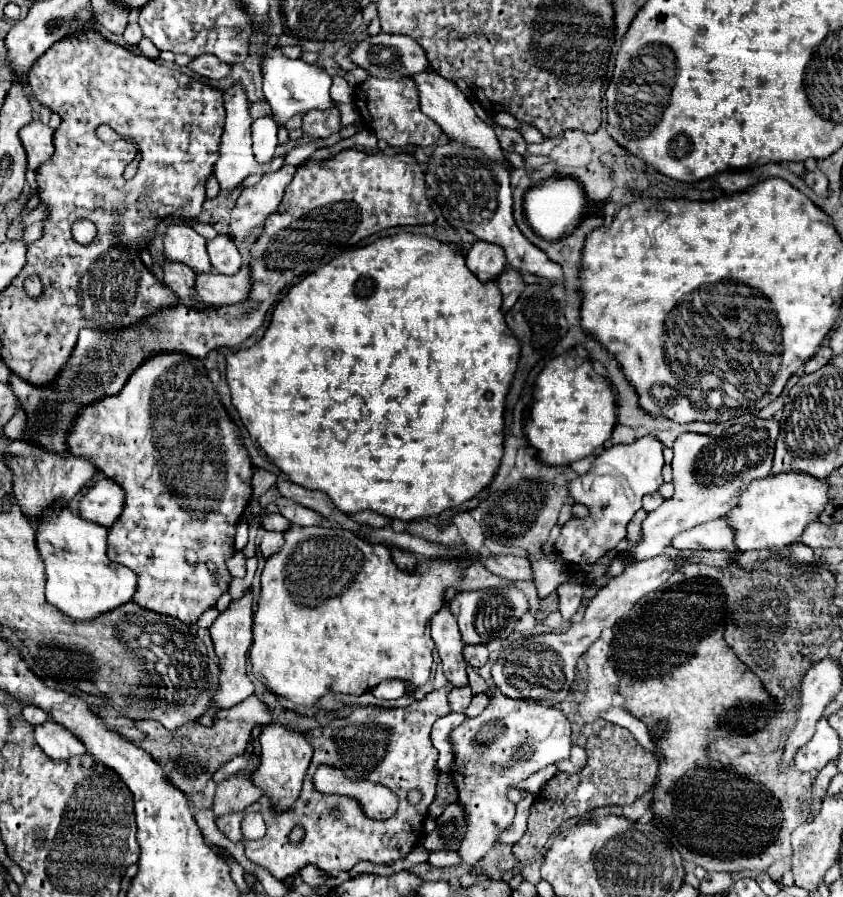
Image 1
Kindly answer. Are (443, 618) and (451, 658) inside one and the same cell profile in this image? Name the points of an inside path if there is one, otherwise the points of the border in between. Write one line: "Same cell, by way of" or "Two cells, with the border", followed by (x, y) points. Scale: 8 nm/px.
Same cell, by way of (438, 633), (453, 655)

